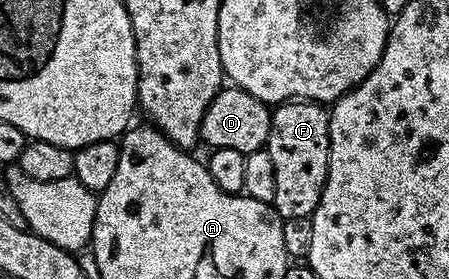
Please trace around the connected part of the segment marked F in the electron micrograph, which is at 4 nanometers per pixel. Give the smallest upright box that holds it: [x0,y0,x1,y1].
[264,101,330,222]

